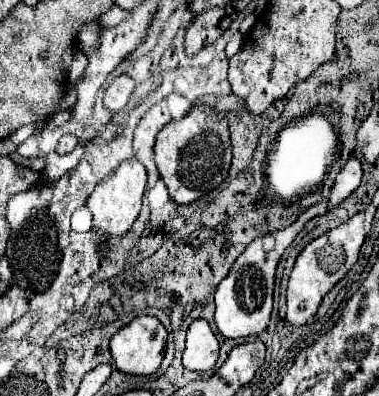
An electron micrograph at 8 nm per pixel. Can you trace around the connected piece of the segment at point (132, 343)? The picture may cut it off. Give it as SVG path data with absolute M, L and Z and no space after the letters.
M138 316L124 328L120 328L112 340L110 340L110 352L114 358L114 364L124 374L154 374L164 358L164 346L166 346L168 332L162 326L162 322L154 316Z

